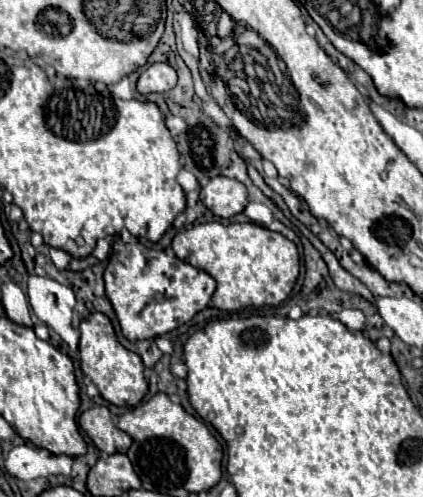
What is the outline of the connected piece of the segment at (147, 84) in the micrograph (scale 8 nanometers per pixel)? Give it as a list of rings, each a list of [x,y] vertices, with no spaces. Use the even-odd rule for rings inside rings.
[[[154,63],[140,75],[136,87],[142,95],[166,93],[176,85],[176,81],[178,81],[178,75],[168,63]]]

